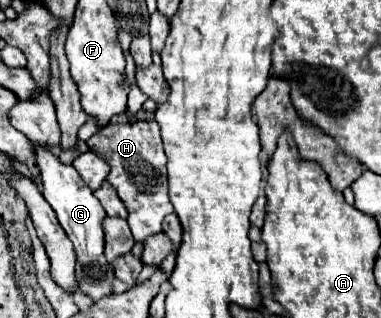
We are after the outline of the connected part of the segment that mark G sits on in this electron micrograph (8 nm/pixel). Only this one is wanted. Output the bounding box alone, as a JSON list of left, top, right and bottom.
[36,146,114,302]

